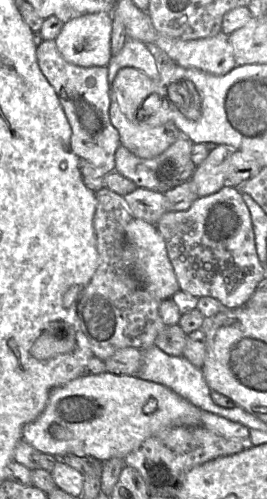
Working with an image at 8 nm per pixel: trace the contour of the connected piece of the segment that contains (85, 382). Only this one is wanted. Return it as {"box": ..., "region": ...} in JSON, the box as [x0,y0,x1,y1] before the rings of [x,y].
{"box":[21,371,250,462],"region":[[[106,371],[101,374],[83,374],[62,386],[52,389],[49,394],[48,402],[42,413],[34,421],[23,427],[21,440],[24,440],[26,443],[33,446],[40,453],[52,454],[55,457],[63,457],[66,454],[76,454],[78,456],[88,455],[104,462],[113,457],[125,458],[131,451],[138,448],[149,437],[174,427],[201,427],[228,439],[248,440],[250,433],[250,429],[245,425],[199,408],[161,384],[143,380],[136,375],[117,375]]]}

